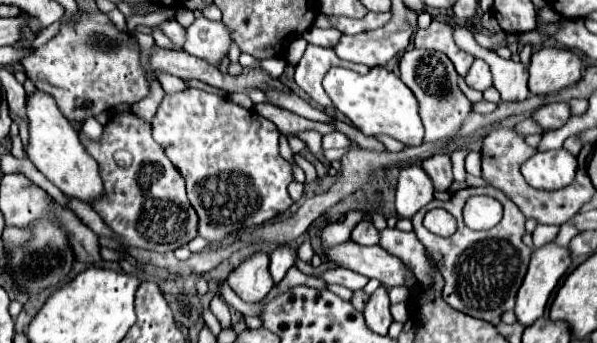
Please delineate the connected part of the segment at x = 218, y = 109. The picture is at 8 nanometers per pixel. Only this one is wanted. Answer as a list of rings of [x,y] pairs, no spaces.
[[[193,88],[165,94],[153,116],[153,138],[163,146],[165,154],[187,182],[187,196],[199,214],[199,236],[207,238],[211,244],[219,244],[227,234],[263,224],[285,214],[293,206],[293,200],[287,194],[287,186],[293,182],[293,166],[279,154],[279,136],[281,134],[273,122],[219,94]]]

